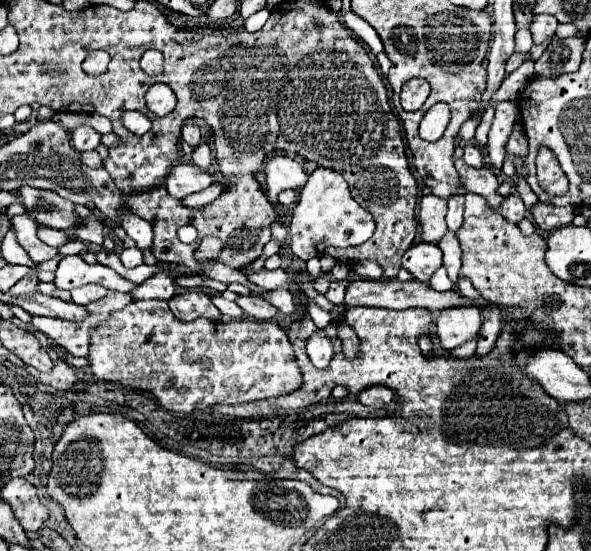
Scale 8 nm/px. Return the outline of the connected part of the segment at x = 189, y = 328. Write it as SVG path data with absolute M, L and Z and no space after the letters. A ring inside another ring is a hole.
M221 296L211 298L213 304L235 320L229 324L197 318L193 322L181 322L173 316L167 302L161 300L135 300L119 312L111 312L109 320L91 332L91 370L97 380L117 382L133 390L149 390L165 410L193 412L213 404L241 404L263 398L273 398L297 390L303 380L295 362L287 332L277 322L259 322L243 318L243 310Z

